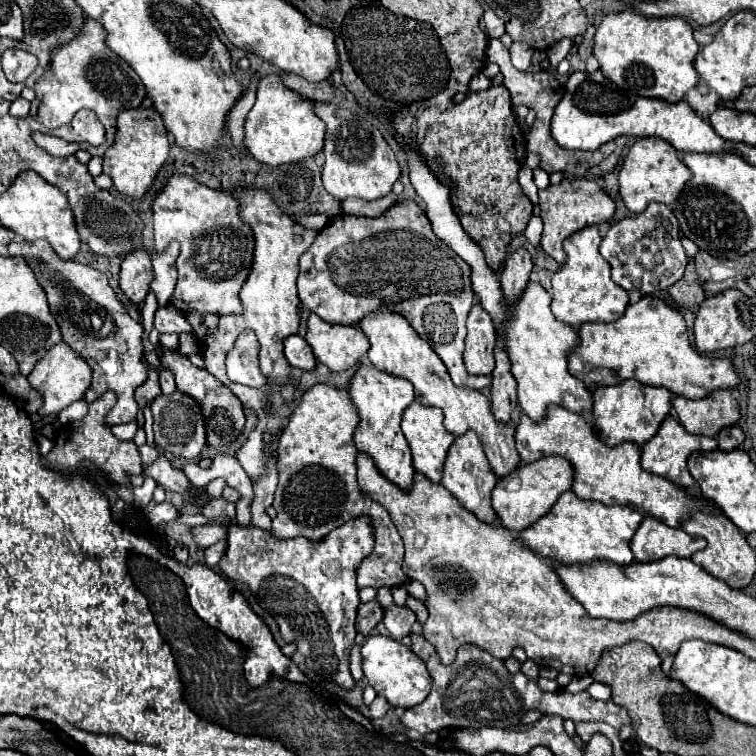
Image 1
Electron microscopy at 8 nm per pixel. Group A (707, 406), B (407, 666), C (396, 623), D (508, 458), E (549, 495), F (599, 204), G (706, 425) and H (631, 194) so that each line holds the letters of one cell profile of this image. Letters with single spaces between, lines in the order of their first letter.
A G
B
C
D
E
F
H

